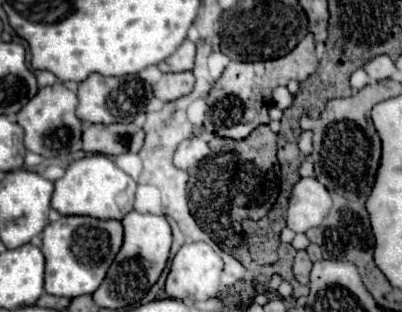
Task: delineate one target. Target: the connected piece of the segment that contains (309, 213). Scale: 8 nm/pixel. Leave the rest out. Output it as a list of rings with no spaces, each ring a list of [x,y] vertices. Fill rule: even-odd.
[[[299,179],[289,197],[287,227],[295,233],[305,233],[321,225],[325,213],[329,213],[329,205],[329,191],[317,179]]]

